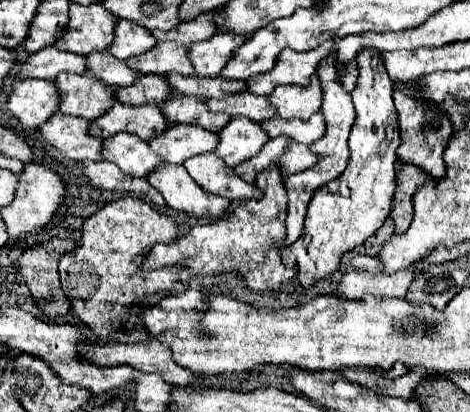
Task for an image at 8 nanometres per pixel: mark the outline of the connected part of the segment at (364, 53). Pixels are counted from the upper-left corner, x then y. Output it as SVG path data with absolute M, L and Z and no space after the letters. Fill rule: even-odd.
M362 49L356 55L358 81L352 91L352 103L356 107L356 121L348 139L350 163L346 171L332 183L320 187L308 203L304 231L300 239L280 251L284 265L298 263L298 279L304 287L322 279L338 269L344 251L362 245L390 213L392 195L396 189L396 149L400 145L398 113L392 101L392 79L384 69L382 53Z

